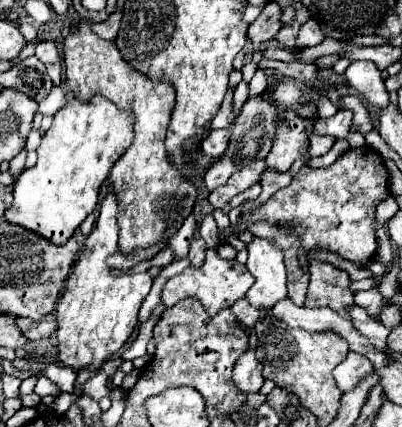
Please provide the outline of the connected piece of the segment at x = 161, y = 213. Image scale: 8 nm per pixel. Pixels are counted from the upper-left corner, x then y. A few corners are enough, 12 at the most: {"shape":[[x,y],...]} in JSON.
{"shape":[[81,20],[63,42],[65,80],[135,114],[119,250],[169,240],[197,190],[169,162],[173,86],[121,58]]}

